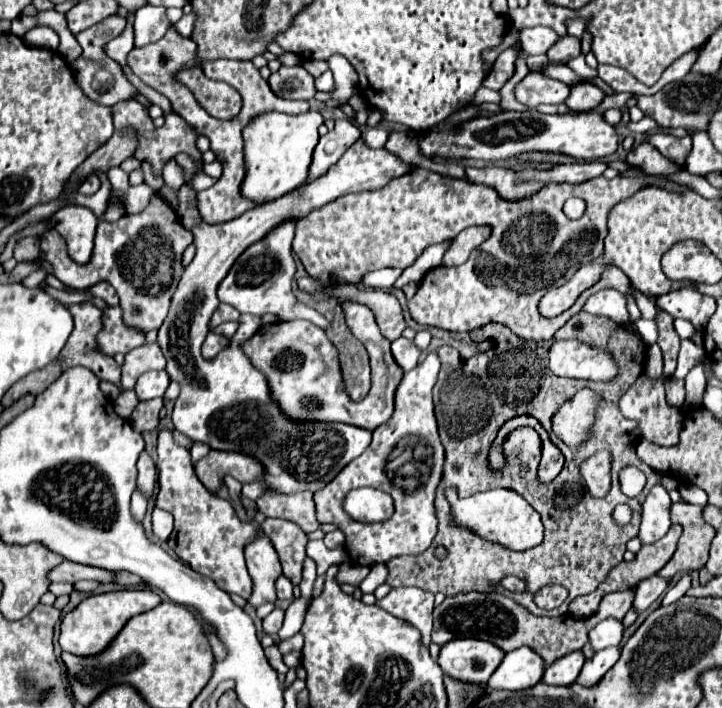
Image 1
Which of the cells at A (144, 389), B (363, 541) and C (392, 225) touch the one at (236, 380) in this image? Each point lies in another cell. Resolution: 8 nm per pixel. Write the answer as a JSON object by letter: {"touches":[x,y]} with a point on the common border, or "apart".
{"A":{"touches":[167,374]},"B":{"touches":[345,465]},"C":{"touches":[353,192]}}

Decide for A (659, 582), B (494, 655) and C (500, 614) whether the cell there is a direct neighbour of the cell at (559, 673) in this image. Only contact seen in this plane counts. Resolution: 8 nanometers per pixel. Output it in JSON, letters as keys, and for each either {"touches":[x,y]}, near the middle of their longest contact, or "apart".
{"A":"apart","B":"apart","C":{"touches":[563,656]}}

